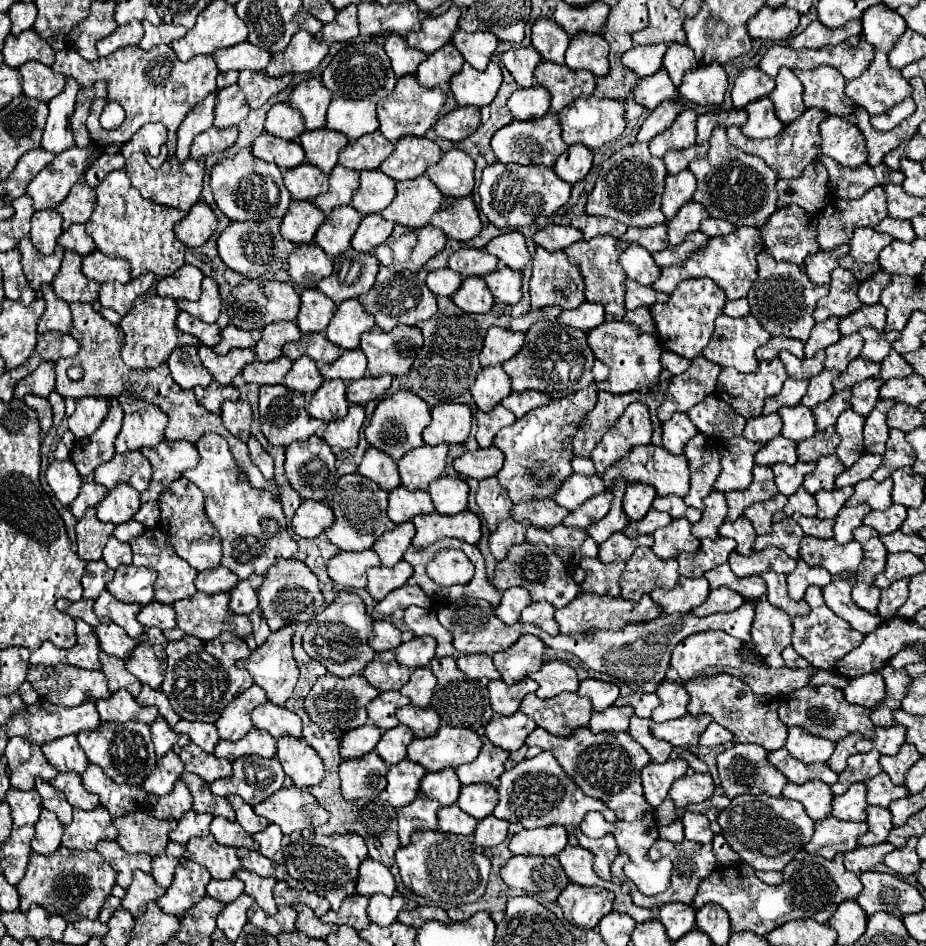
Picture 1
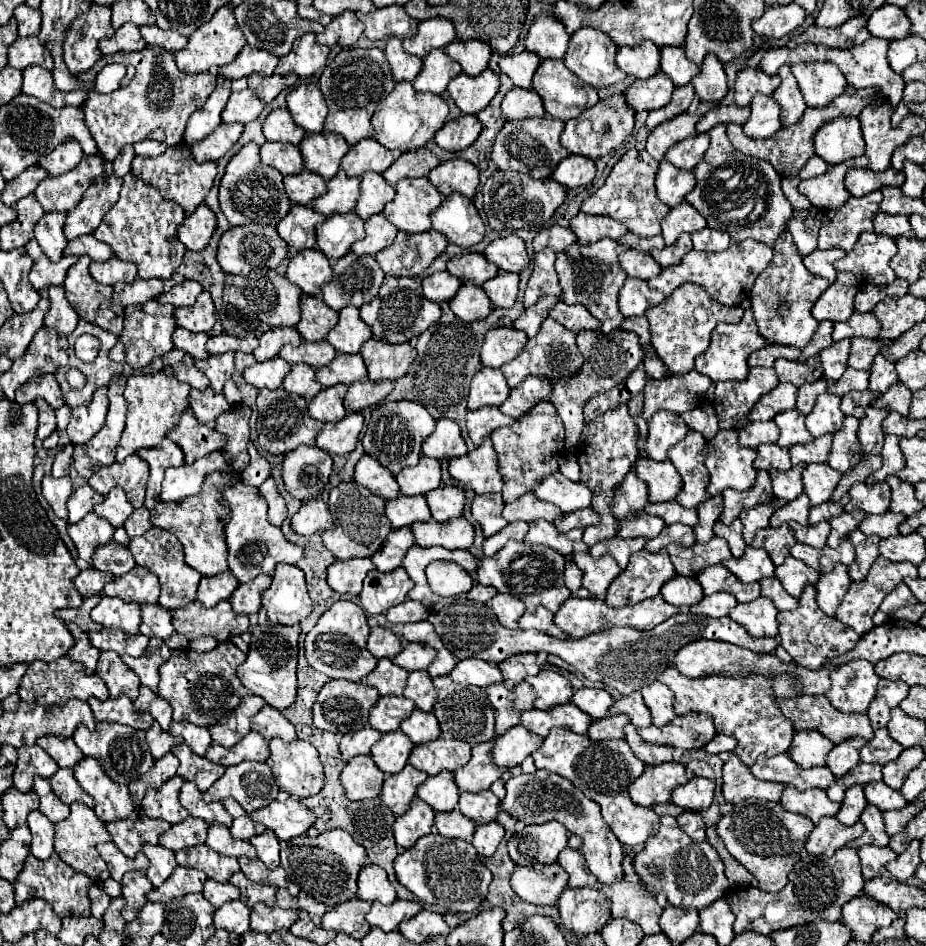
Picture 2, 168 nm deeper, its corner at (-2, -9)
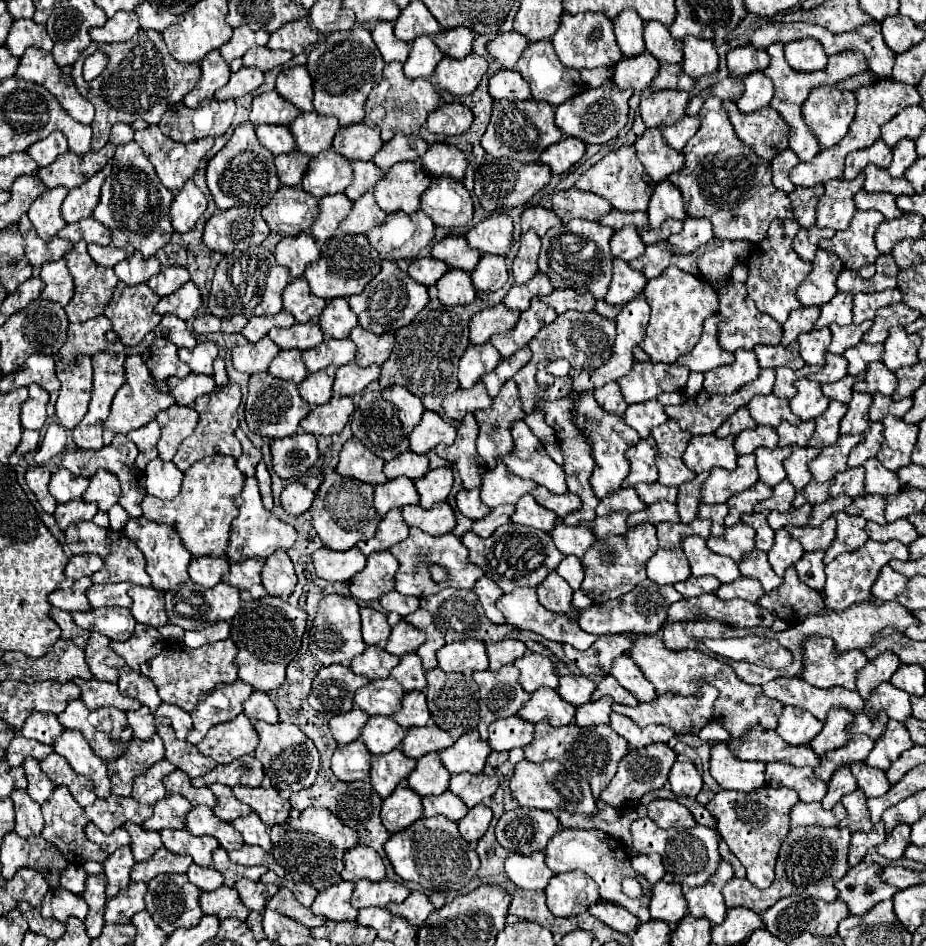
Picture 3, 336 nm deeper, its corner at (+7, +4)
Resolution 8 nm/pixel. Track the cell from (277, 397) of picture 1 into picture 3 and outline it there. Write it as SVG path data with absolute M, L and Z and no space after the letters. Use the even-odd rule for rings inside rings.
M253 373L249 379L249 393L245 403L245 419L251 431L263 437L287 437L299 431L299 421L311 411L309 403L305 403L299 393L297 385L277 379L269 373Z

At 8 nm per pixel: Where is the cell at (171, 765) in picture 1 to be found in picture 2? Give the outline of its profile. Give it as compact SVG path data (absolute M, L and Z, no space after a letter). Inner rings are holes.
M168 752L164 758L154 762L154 768L150 772L146 772L146 776L142 776L138 782L132 782L130 794L134 798L136 804L140 804L142 796L146 796L148 788L160 788L166 780L170 780L178 770L178 758L174 758L172 752Z

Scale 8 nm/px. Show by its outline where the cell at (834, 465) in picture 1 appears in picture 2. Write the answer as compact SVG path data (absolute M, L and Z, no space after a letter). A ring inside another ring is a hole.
M808 464L808 468L802 474L804 480L804 492L808 494L812 504L822 504L824 500L830 500L836 484L840 482L840 472L830 468L828 464Z

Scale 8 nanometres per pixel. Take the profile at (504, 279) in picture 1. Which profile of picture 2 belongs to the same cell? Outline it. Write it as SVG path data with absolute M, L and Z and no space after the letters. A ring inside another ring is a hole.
M498 274L496 278L488 280L482 288L498 308L512 308L516 294L518 294L518 274Z

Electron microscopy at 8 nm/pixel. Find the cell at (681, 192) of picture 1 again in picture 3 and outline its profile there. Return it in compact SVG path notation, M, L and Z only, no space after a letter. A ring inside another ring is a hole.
M657 127L647 129L637 141L635 141L637 157L645 167L645 173L655 181L665 181L671 173L679 171L685 165L683 153L669 147Z

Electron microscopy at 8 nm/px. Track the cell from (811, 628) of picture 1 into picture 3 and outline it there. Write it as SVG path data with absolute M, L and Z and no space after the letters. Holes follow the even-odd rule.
M787 567L783 585L765 593L757 605L771 611L775 617L785 619L789 625L801 623L811 613L823 611L823 599L819 591L813 591L799 581L795 567Z

